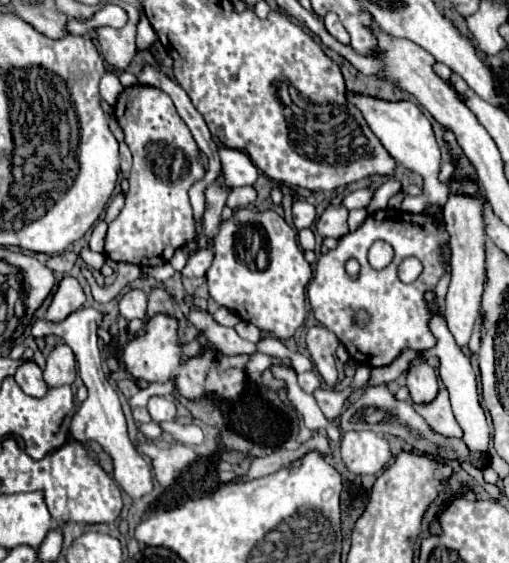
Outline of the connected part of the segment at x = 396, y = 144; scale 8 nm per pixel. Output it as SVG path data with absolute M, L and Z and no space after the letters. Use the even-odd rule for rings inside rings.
M348 91L346 97L348 97L348 101L352 105L356 105L362 111L368 127L380 139L380 143L386 147L386 151L396 159L396 163L408 167L410 171L420 173L422 179L424 179L424 195L404 199L402 207L400 207L402 211L406 211L406 213L422 213L428 203L444 205L450 191L466 193L466 195L478 195L476 181L468 181L468 179L460 179L460 181L452 181L452 183L440 183L438 181L440 147L438 147L438 143L434 139L434 131L432 131L430 121L426 119L426 115L420 111L420 107L416 103L412 103L412 101L384 101L384 99L378 99L378 97L352 93L352 91Z

